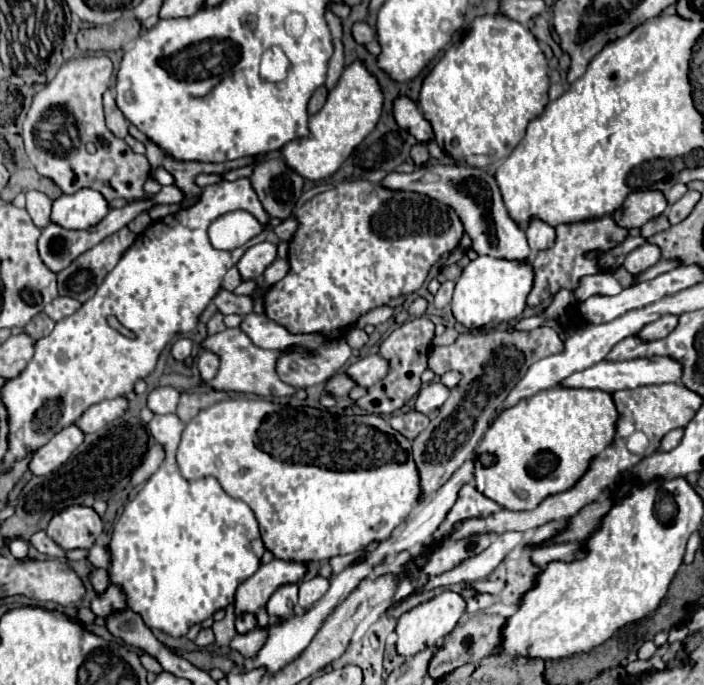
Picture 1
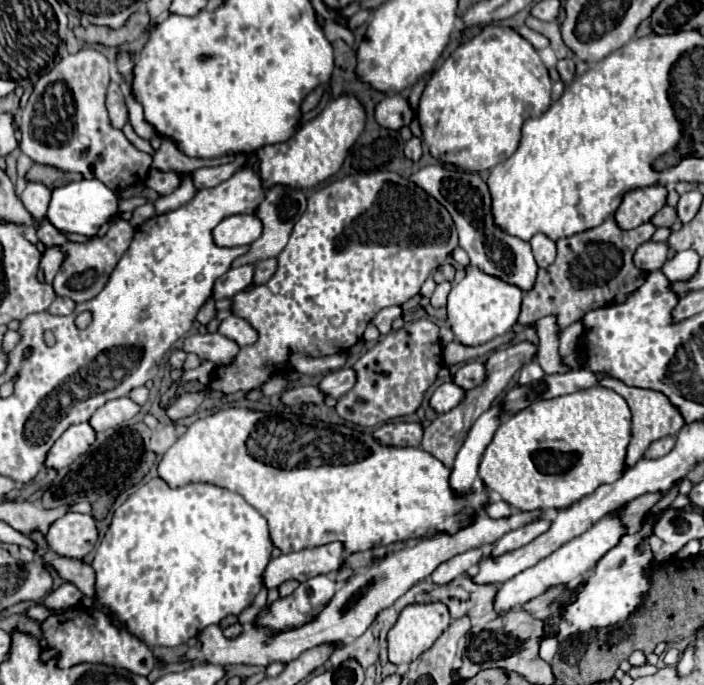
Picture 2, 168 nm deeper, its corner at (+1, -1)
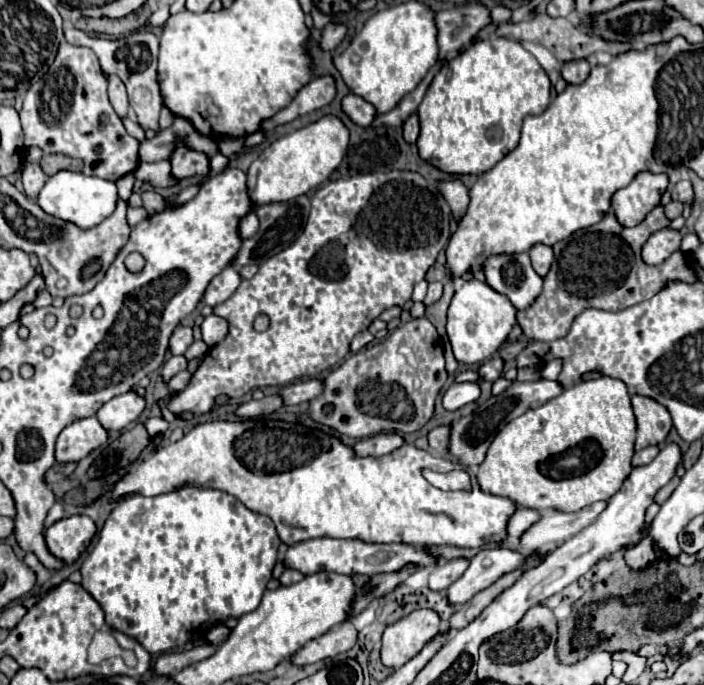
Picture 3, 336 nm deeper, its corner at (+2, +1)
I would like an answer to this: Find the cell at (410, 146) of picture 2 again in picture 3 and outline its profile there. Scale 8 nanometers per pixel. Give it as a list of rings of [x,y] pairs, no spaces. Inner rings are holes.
[[[411,114],[409,120],[403,124],[403,138],[413,144],[419,136],[419,120],[417,120],[417,114]]]

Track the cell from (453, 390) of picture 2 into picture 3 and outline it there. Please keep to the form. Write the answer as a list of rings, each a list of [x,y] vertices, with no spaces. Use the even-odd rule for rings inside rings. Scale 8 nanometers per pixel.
[[[461,382],[461,384],[451,384],[447,392],[443,394],[443,408],[445,410],[457,410],[469,402],[475,402],[479,398],[481,390],[479,384],[473,382]]]

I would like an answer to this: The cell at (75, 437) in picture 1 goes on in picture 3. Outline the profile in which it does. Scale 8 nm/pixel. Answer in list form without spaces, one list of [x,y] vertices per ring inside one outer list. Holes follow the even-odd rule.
[[[83,418],[69,424],[57,438],[55,460],[57,462],[79,462],[91,450],[107,442],[107,432],[97,418]]]

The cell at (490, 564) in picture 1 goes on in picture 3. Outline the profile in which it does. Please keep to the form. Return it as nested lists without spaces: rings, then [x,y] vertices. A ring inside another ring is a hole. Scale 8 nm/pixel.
[[[595,502],[573,514],[559,510],[543,510],[539,522],[535,522],[521,536],[521,546],[525,550],[553,550],[563,540],[571,538],[573,534],[589,526],[601,514],[603,508],[605,502]]]

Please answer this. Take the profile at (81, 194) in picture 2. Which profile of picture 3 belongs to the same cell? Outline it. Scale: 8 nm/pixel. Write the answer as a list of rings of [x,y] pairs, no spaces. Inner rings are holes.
[[[57,172],[51,176],[41,194],[37,204],[51,216],[61,218],[65,222],[73,222],[81,226],[81,230],[89,230],[97,224],[101,224],[109,214],[113,214],[117,202],[117,186],[109,180],[101,180],[97,176],[85,176],[83,172]]]

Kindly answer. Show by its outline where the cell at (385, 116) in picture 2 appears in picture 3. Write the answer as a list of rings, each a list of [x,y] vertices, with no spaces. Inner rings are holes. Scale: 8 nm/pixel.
[[[347,94],[343,98],[343,110],[349,114],[349,118],[359,124],[359,126],[371,126],[373,120],[377,118],[377,110],[373,104],[365,102],[361,96],[357,94]]]

